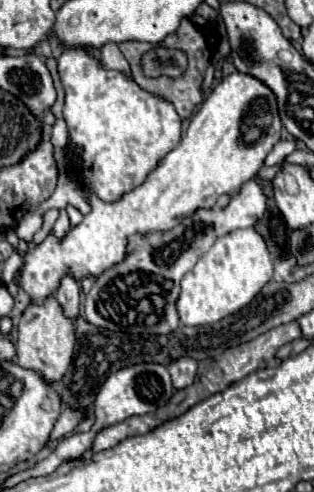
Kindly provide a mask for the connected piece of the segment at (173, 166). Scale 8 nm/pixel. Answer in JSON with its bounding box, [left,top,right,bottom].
[20,72,282,302]

